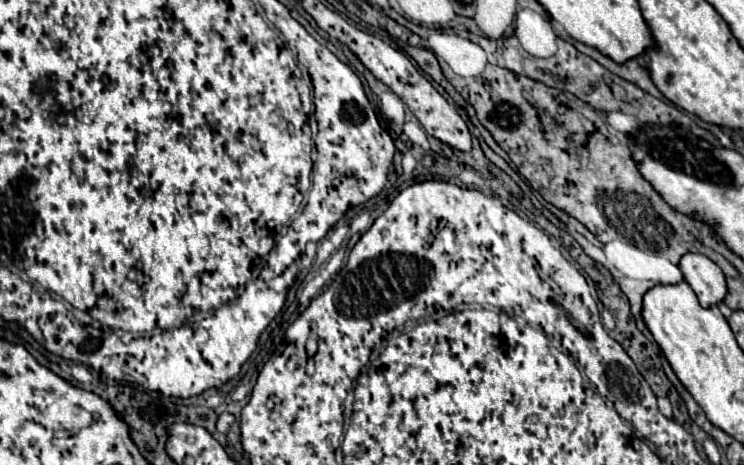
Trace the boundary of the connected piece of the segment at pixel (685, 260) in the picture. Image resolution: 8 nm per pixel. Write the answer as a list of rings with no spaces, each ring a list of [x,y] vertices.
[[[685,254],[679,262],[685,282],[693,288],[703,308],[717,306],[727,296],[727,280],[723,270],[703,254]]]

